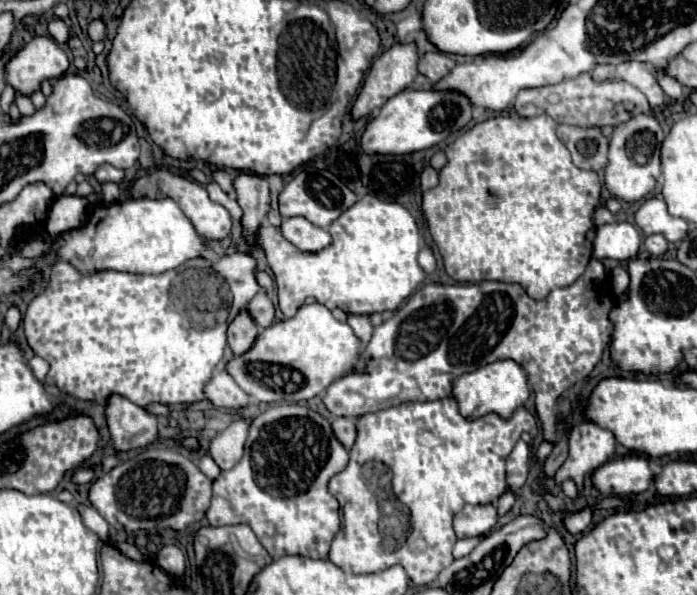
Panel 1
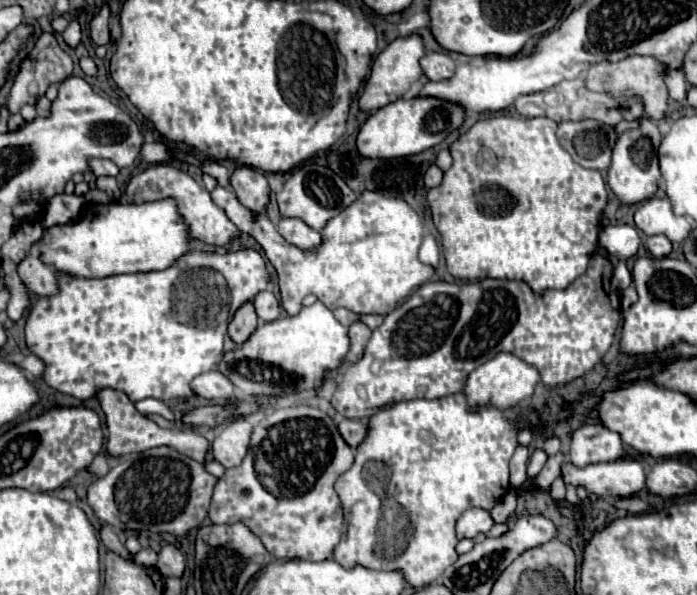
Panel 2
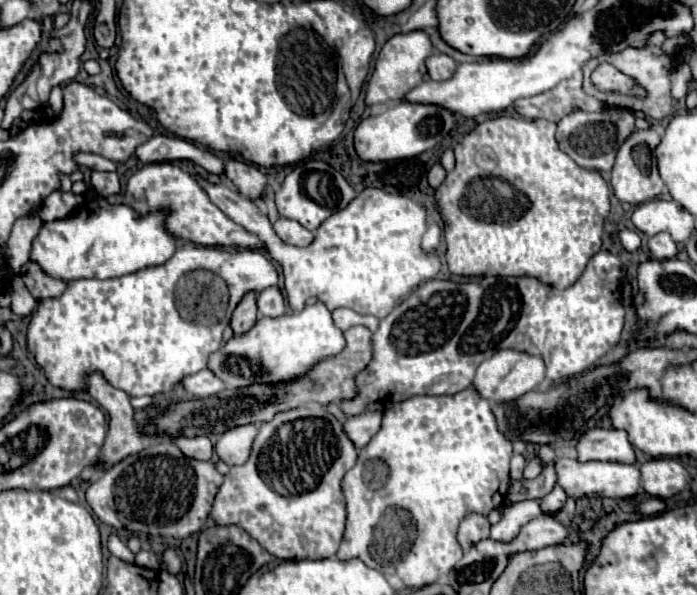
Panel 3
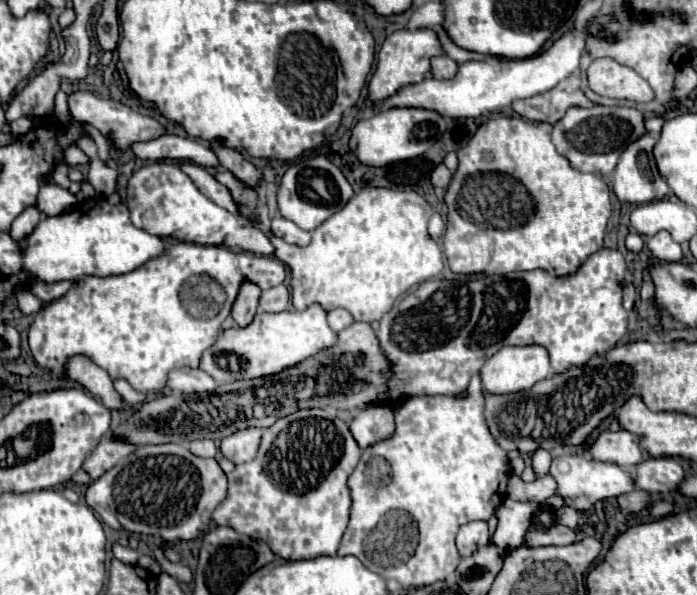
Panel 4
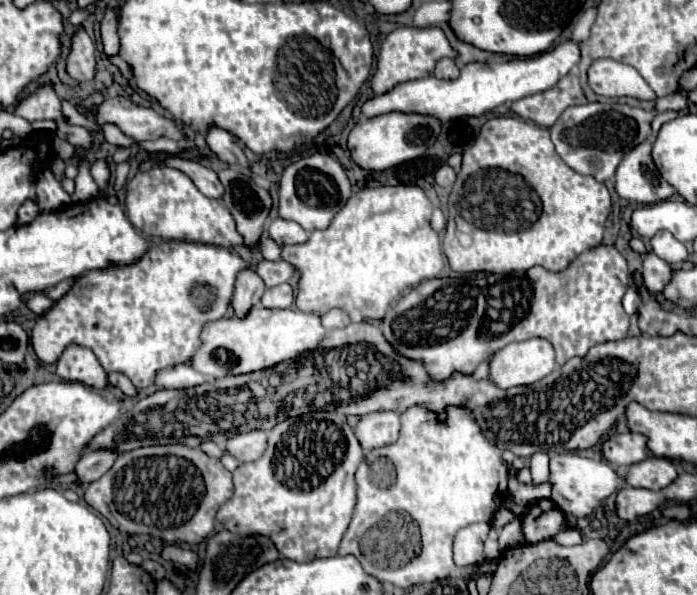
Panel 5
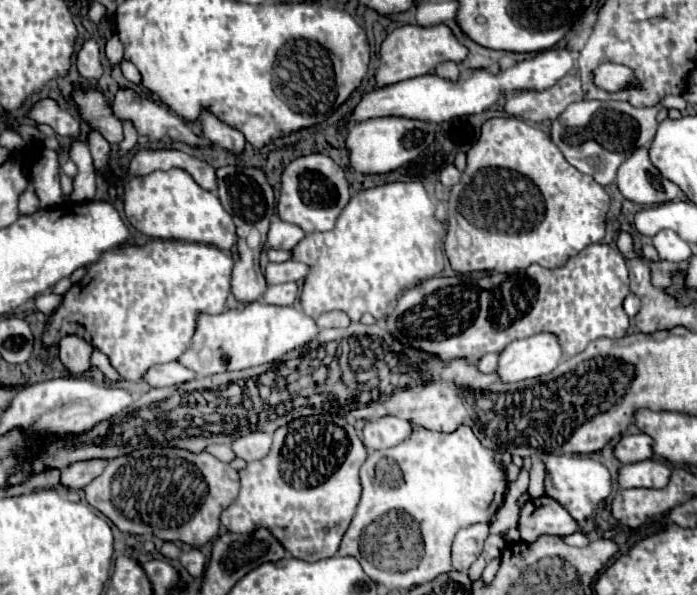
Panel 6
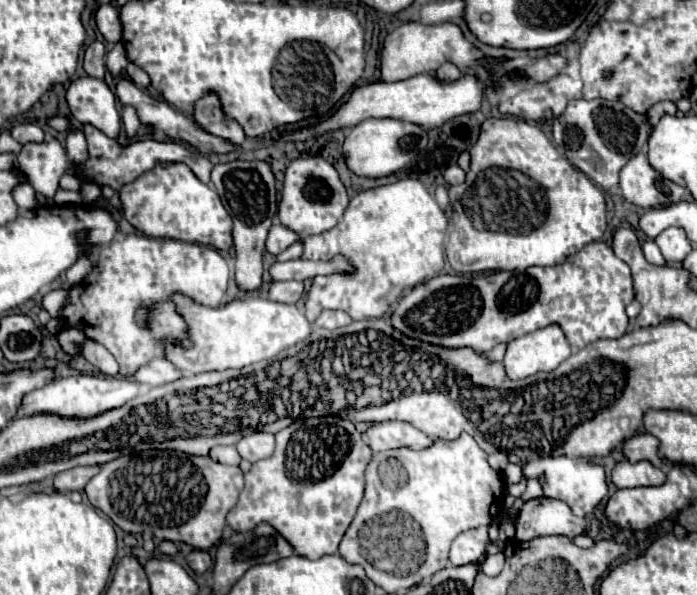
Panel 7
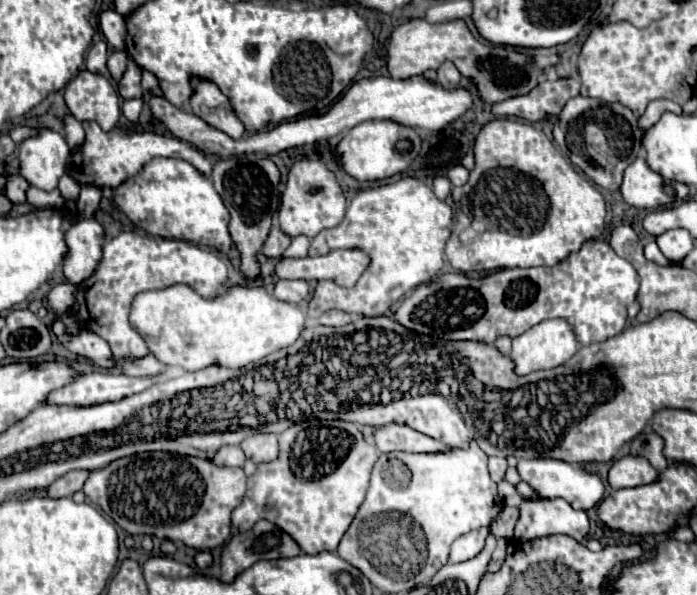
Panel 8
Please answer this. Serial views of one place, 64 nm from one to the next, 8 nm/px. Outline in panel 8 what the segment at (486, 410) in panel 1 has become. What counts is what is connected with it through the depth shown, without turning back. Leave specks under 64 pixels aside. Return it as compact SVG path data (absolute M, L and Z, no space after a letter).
M554 318L554 320L544 320L538 326L530 328L528 332L516 336L512 340L510 360L514 362L516 376L528 376L530 372L552 370L552 368L564 364L566 360L570 360L576 354L576 350L578 350L578 342L576 342L572 328L566 324L566 320Z

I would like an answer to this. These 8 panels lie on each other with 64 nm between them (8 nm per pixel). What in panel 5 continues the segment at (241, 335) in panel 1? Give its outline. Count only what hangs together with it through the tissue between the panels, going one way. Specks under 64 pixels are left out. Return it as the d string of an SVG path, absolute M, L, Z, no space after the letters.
M252 270L240 272L236 278L236 290L232 296L232 308L234 308L236 318L248 316L248 312L260 304L264 290L266 290L266 286L256 272L252 272Z

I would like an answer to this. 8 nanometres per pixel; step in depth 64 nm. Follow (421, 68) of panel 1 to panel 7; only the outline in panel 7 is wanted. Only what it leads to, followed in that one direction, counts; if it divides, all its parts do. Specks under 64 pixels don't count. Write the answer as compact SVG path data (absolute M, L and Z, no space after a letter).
M446 62L446 64L442 64L442 66L438 68L436 76L438 76L440 80L444 80L444 82L454 82L454 80L460 78L460 70L458 70L452 62Z

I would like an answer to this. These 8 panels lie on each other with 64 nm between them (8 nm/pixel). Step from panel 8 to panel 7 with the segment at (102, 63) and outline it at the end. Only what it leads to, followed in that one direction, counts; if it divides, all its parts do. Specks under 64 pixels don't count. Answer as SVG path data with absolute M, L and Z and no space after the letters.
M92 42L86 48L82 66L88 66L88 76L92 76L92 78L104 78L104 72L106 72L104 54L106 54L106 48L100 42Z

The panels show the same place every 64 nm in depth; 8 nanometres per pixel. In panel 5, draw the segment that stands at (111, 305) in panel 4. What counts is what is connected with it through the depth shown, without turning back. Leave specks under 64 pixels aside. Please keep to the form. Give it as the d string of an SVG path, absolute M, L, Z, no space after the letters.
M162 242L152 246L148 254L144 254L132 266L112 266L106 270L92 270L76 278L76 286L72 288L48 310L44 312L32 328L32 348L40 362L56 364L60 360L64 348L68 344L80 344L94 352L98 362L106 372L122 372L132 380L132 384L140 390L150 388L156 384L156 372L186 364L200 348L200 332L204 324L216 322L226 316L230 306L230 298L234 292L236 276L244 268L252 268L266 284L266 288L284 284L296 272L284 260L260 260L260 262L246 262L238 254L210 244L196 244L196 242Z

